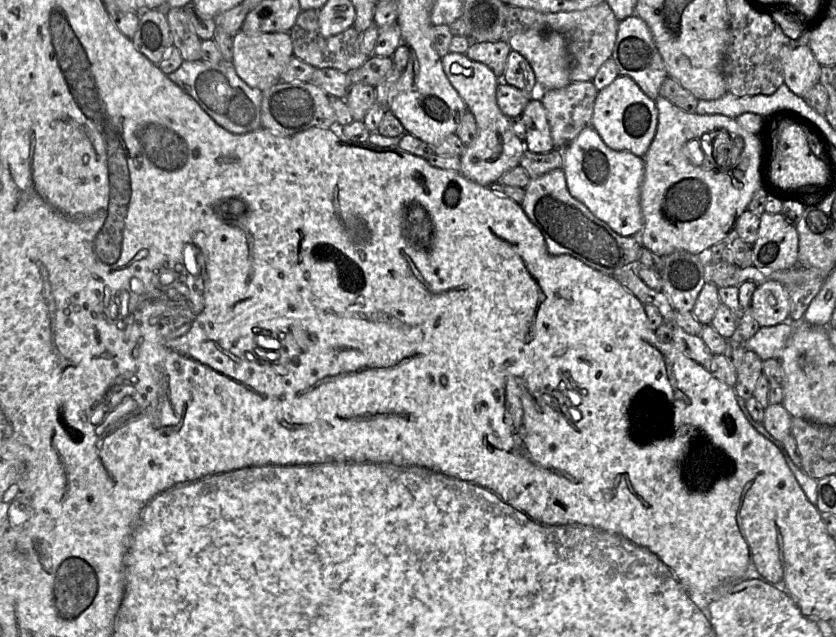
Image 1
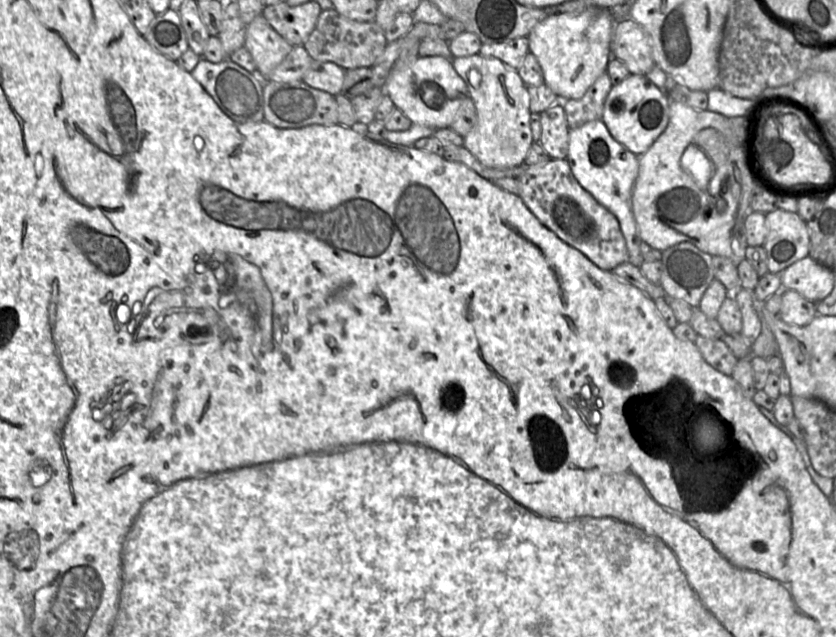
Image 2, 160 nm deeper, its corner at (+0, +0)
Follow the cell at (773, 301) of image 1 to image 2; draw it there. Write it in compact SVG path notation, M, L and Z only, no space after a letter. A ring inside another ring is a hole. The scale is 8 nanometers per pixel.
M794 290L782 294L779 318L787 324L796 326L808 325L818 315L816 303L804 298Z

